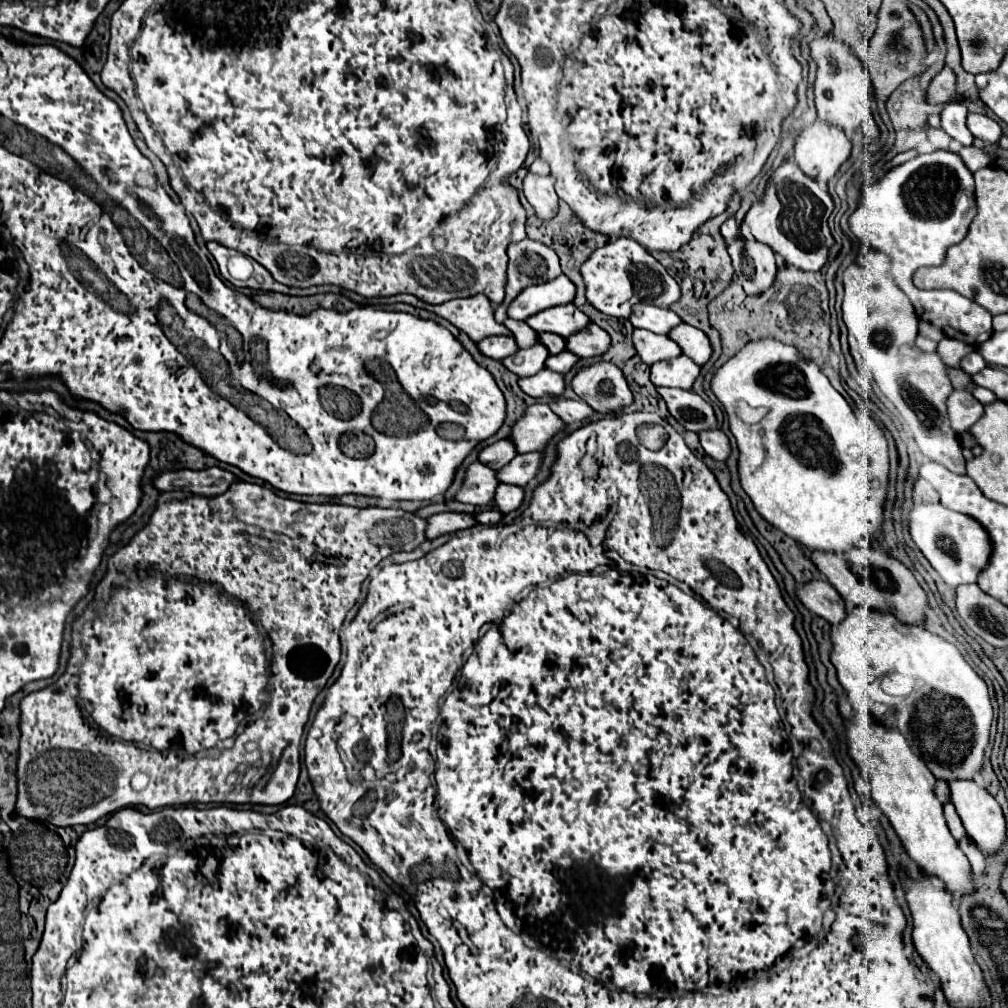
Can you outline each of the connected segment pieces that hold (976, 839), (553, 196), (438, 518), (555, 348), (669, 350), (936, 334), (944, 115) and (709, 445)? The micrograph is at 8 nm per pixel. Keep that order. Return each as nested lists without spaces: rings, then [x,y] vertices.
[[[957,781],[949,785],[951,789],[951,803],[955,805],[965,831],[969,835],[969,839],[979,847],[979,851],[985,857],[993,857],[1001,851],[1001,847],[1007,841],[1007,829],[1005,829],[1005,817],[1003,811],[999,807],[999,803],[985,791],[981,789],[977,783],[967,783],[967,781]]]
[[[527,173],[523,183],[523,193],[531,207],[535,209],[537,219],[551,221],[559,209],[559,197],[553,189],[553,177],[537,177]]]
[[[437,513],[437,515],[429,517],[427,539],[435,539],[439,535],[469,529],[473,525],[477,525],[475,515],[469,515],[469,513]]]
[[[541,333],[541,343],[545,347],[549,347],[551,355],[559,355],[559,353],[563,353],[567,349],[565,339],[561,335],[553,335],[553,333]]]
[[[645,329],[633,331],[633,343],[635,343],[639,357],[647,365],[653,365],[657,361],[675,359],[677,355],[683,353],[681,347],[677,347],[677,343],[673,339],[669,339],[667,335],[657,335],[657,333],[651,333]]]
[[[919,321],[919,333],[925,335],[925,337],[929,337],[929,339],[933,339],[933,341],[941,341],[945,337],[943,331],[937,325],[929,323],[929,321]]]
[[[959,101],[947,103],[943,107],[943,111],[941,111],[941,127],[943,127],[943,131],[949,133],[961,145],[971,145],[973,143],[973,135],[967,129],[965,119],[967,119],[967,109]]]
[[[711,429],[711,431],[703,431],[699,435],[701,439],[701,447],[703,451],[713,457],[715,461],[727,461],[731,455],[731,443],[727,439],[727,435],[719,429]]]

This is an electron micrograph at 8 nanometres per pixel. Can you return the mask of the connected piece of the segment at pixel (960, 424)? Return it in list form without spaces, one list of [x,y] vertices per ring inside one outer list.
[[[954,390],[947,399],[947,409],[951,427],[957,433],[971,429],[971,425],[977,423],[979,417],[983,415],[983,405],[977,403],[968,390]]]

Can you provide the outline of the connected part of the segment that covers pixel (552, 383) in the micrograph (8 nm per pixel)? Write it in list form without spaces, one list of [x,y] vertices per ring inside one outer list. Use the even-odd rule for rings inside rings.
[[[539,371],[537,375],[519,379],[521,389],[531,397],[543,397],[543,399],[555,399],[561,397],[565,391],[565,379],[561,373],[555,371]]]

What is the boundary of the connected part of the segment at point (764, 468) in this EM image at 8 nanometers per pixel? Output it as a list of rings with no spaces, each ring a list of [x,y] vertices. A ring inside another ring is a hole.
[[[761,339],[747,343],[741,353],[729,359],[715,373],[711,387],[725,405],[731,433],[739,445],[741,485],[765,521],[809,551],[845,553],[859,547],[863,539],[883,533],[883,505],[889,487],[888,443],[871,412],[868,411],[868,420],[867,415],[864,422],[857,419],[852,406],[837,393],[836,388],[843,388],[842,384],[835,385],[827,379],[795,347],[777,343],[775,339]],[[739,401],[747,401],[751,407],[767,407],[769,411],[759,423],[749,425],[735,413]]]

